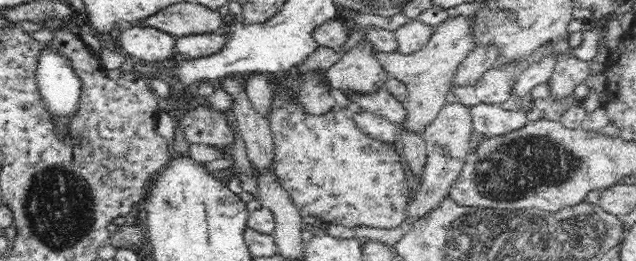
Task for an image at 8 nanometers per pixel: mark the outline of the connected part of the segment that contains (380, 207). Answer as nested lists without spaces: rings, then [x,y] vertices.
[[[284,88],[280,92],[280,96],[276,98],[276,103],[274,103],[274,110],[272,111],[272,116],[269,118],[269,123],[271,124],[271,129],[275,138],[275,152],[276,156],[274,158],[274,169],[276,169],[276,175],[280,177],[280,183],[282,187],[290,194],[290,199],[294,202],[294,205],[298,207],[300,214],[304,217],[307,215],[314,215],[314,217],[323,220],[328,224],[338,224],[344,227],[356,227],[357,225],[363,225],[373,228],[397,228],[407,224],[407,216],[409,213],[409,201],[412,198],[412,191],[408,188],[408,182],[406,181],[404,168],[402,168],[401,157],[396,151],[393,142],[384,142],[383,140],[372,138],[367,134],[364,134],[352,121],[350,115],[336,108],[325,115],[310,115],[302,111],[301,105],[298,104],[295,97],[296,93],[289,88]]]

